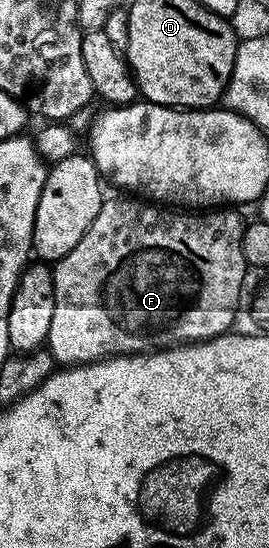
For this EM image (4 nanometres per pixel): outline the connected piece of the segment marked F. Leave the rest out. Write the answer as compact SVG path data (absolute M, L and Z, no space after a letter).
M130 195L118 196L122 197L114 197L111 201L110 198L103 200L100 215L96 215L96 219L92 219L92 227L84 231L84 239L80 239L80 243L76 243L76 247L72 247L72 251L68 251L68 255L64 255L64 259L53 266L54 306L48 348L59 366L87 365L90 361L103 361L106 357L132 353L153 353L155 349L171 349L173 345L207 341L235 328L234 316L238 313L238 300L242 297L242 284L245 283L248 272L242 250L244 220L238 214L241 212L230 207L222 207L217 211L175 211Z

